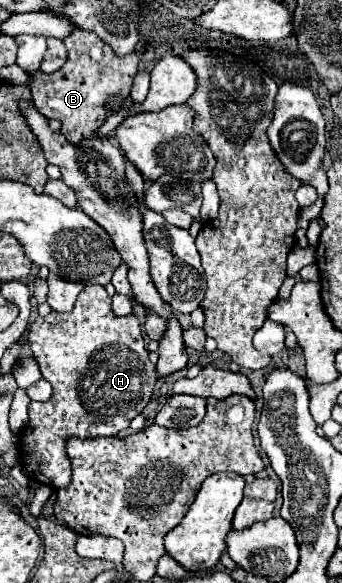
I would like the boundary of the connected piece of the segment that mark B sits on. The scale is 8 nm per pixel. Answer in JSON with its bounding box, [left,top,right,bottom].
[28,29,138,143]

